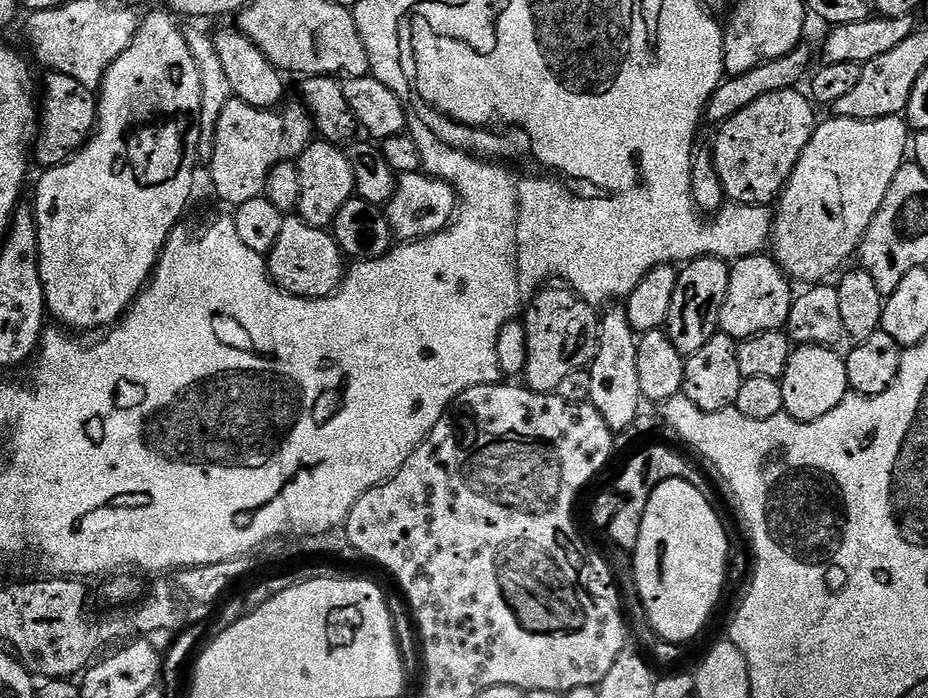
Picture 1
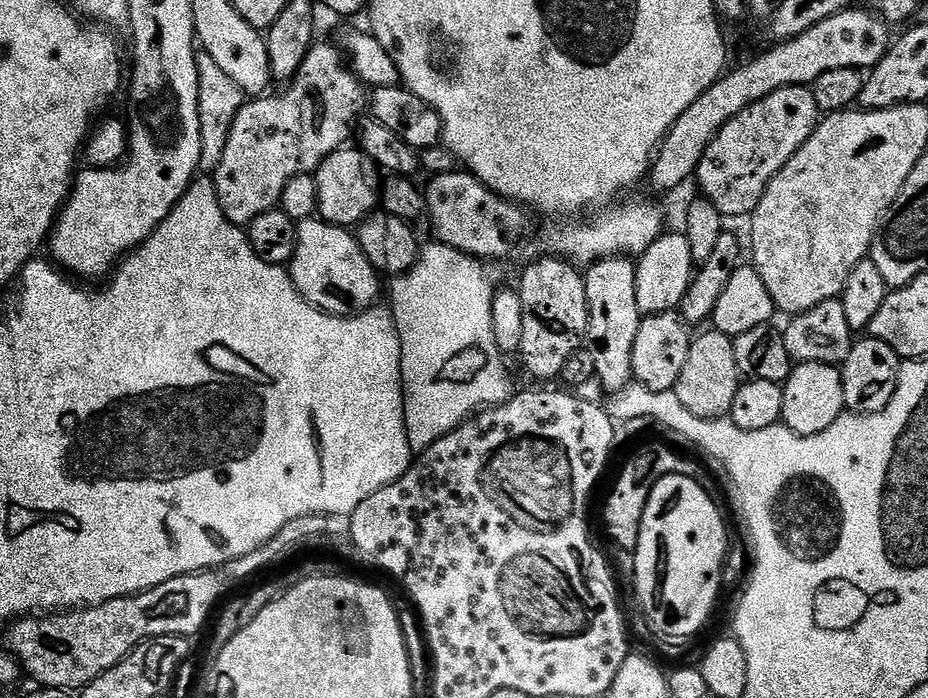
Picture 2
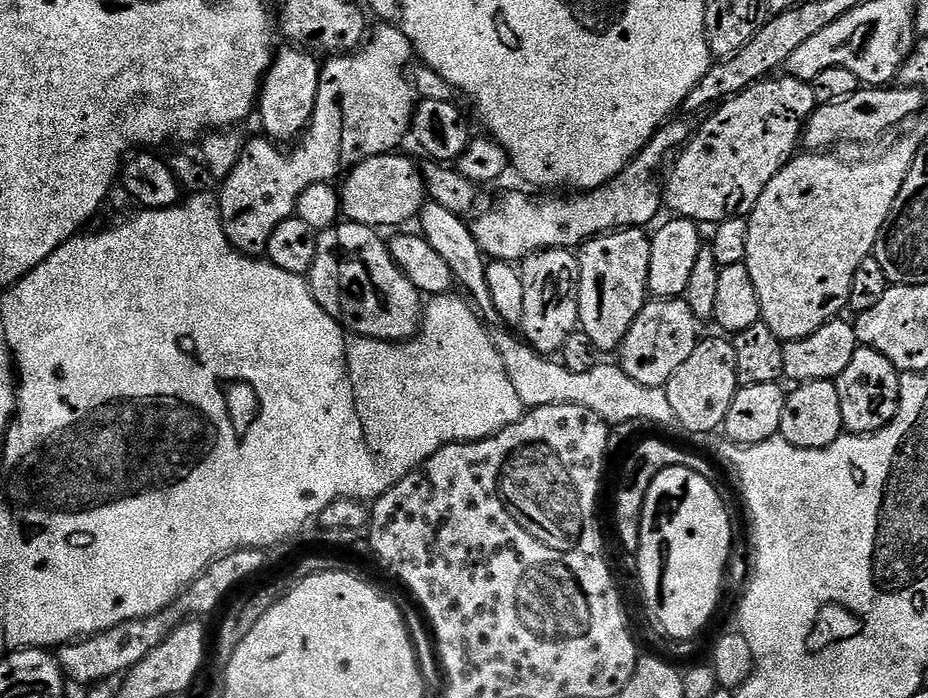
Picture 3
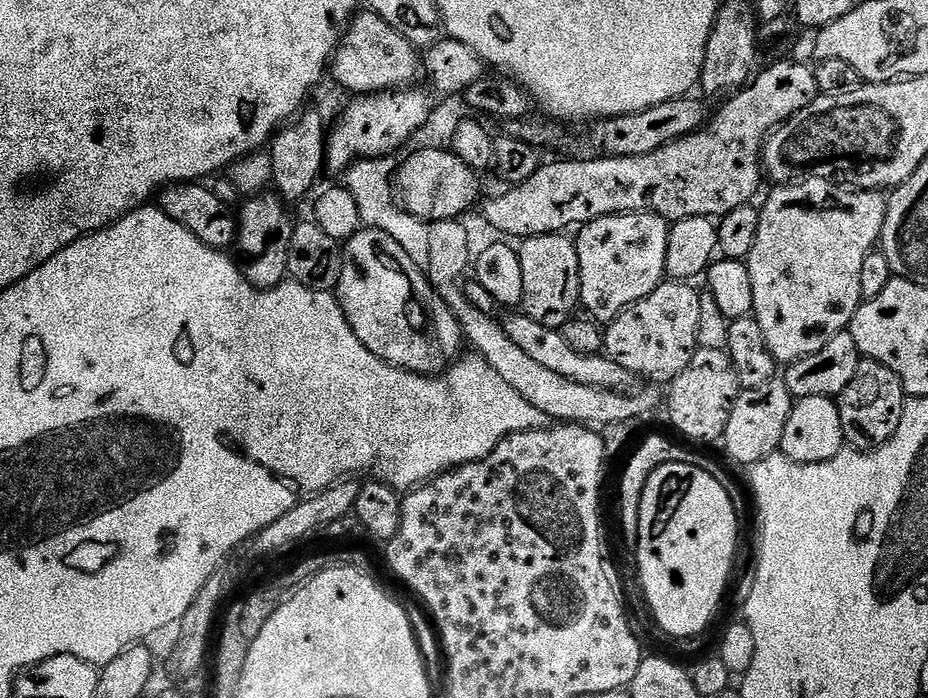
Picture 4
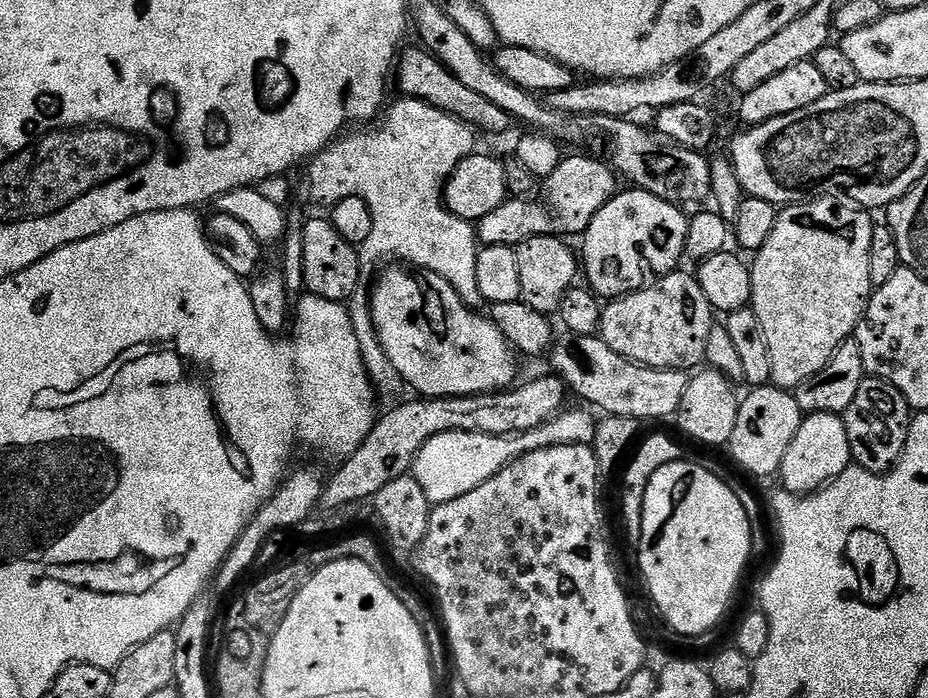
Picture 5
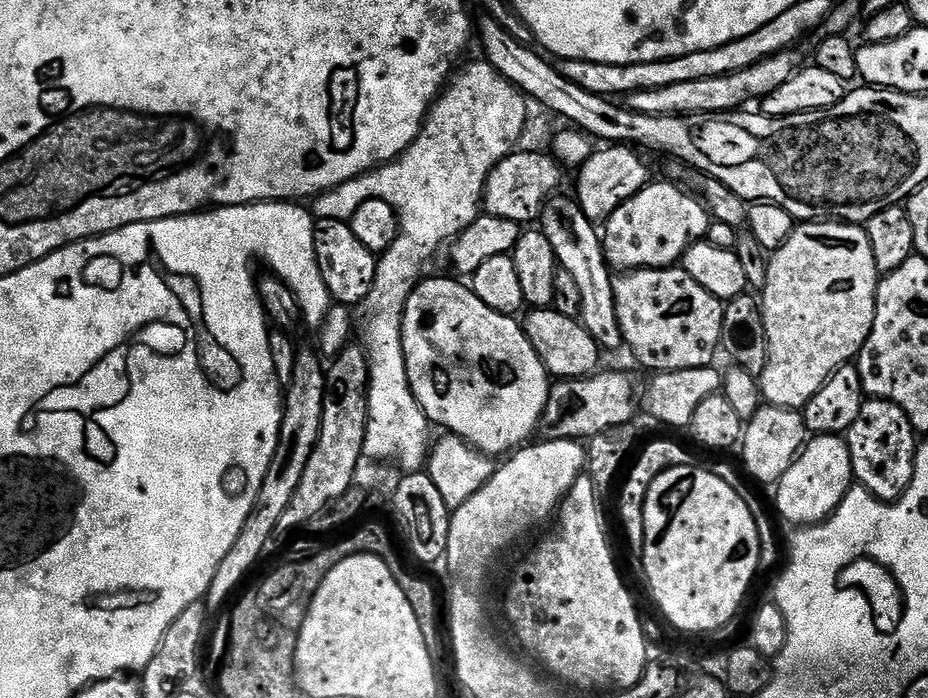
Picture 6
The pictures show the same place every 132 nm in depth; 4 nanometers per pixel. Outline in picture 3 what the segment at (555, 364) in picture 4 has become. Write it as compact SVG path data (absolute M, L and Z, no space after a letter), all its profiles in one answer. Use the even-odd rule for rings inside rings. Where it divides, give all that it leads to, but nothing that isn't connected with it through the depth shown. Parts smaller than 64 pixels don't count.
M428 200L420 210L419 224L421 228L419 231L424 240L430 242L430 246L434 246L435 252L444 259L446 266L450 266L450 270L456 275L456 284L465 288L463 291L474 305L480 319L488 326L503 325L502 314L494 310L494 298L490 298L490 286L486 286L486 270L488 269L486 257L474 238L469 221L465 217L446 210L446 206L438 206L438 202Z

